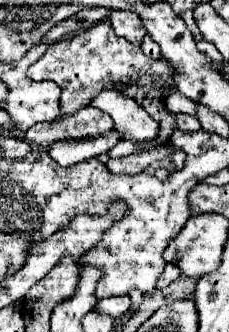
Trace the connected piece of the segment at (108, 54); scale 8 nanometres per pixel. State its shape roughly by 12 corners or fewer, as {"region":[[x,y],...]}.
{"region":[[110,22],[50,44],[28,68],[62,96],[58,118],[102,90],[136,100],[168,142],[178,90],[162,58],[118,38]]}

